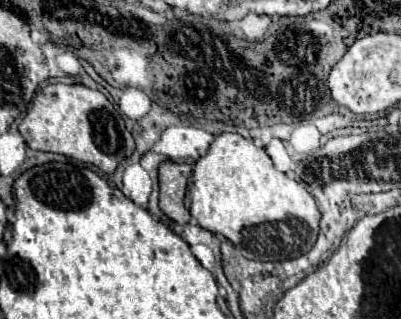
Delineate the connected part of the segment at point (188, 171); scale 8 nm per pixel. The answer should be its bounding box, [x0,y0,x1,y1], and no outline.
[160,161,192,225]

